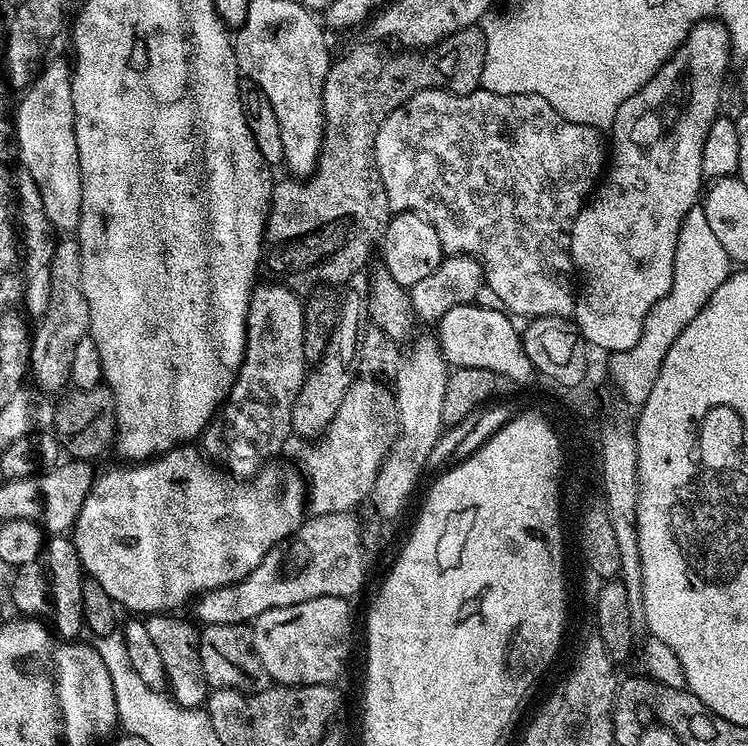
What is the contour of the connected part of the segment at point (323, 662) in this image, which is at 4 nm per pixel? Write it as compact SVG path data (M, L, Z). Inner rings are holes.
M323 596L322 598L310 598L310 602L298 602L298 606L278 606L258 614L256 620L251 621L252 648L258 654L258 662L266 670L269 681L276 684L331 684L337 683L340 671L344 668L344 663L348 660L348 651L352 648L352 612L348 609L349 601L342 596Z

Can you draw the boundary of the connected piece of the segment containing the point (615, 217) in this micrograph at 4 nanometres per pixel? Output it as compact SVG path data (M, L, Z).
M715 18L699 20L688 31L688 36L682 42L682 46L678 46L678 50L674 50L674 54L670 59L652 75L650 82L646 82L646 86L642 86L633 96L626 98L626 102L622 102L622 106L614 118L610 129L612 144L610 140L610 159L606 164L606 178L601 179L597 183L592 195L588 197L584 207L581 208L580 213L574 218L572 233L570 234L572 267L578 273L579 280L578 291L575 293L576 307L574 309L574 319L589 345L593 349L601 348L604 354L630 350L630 346L634 346L634 342L638 342L638 338L642 334L642 326L644 325L646 314L670 290L672 279L674 278L674 254L676 253L676 243L678 242L680 227L686 218L686 214L691 208L697 207L698 201L702 196L702 185L706 180L702 170L702 145L706 142L706 133L710 130L710 126L722 112L722 108L720 108L720 95L724 92L724 74L728 70L728 60L730 61L731 56L732 44L728 41L728 31L724 23Z

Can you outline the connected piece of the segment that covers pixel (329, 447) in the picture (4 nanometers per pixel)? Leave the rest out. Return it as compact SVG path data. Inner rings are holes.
M356 378L353 379L351 386L346 390L346 394L342 398L342 404L338 406L338 410L334 414L334 418L328 421L326 427L322 432L322 439L319 442L312 442L309 448L304 448L300 452L300 464L304 467L302 471L303 479L306 481L306 504L315 515L321 516L322 514L338 514L339 512L352 512L360 503L367 501L372 495L372 486L376 481L378 470L382 466L382 462L386 458L386 454L392 449L392 438L396 434L396 401L394 399L394 392L391 387L383 388L379 384L381 382L376 378Z

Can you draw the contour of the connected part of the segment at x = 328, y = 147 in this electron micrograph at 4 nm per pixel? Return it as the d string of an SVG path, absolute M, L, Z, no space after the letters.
M473 26L460 29L456 33L450 34L444 40L440 40L436 44L432 44L428 47L422 47L419 50L393 51L393 56L388 52L379 52L379 50L375 48L377 45L375 43L372 44L360 44L357 48L350 49L341 60L333 59L328 65L328 73L324 79L324 89L322 90L324 141L322 142L320 157L316 163L316 169L312 171L312 175L305 180L300 178L287 178L288 180L277 179L272 185L272 197L270 198L268 217L266 218L266 226L264 227L262 260L266 268L269 268L269 270L276 275L273 277L275 277L279 283L285 284L287 288L293 288L293 290L301 294L307 294L321 286L347 285L349 281L351 281L352 275L365 267L363 264L367 262L371 254L373 256L374 251L380 243L381 236L384 235L384 231L390 219L390 209L388 207L388 199L386 198L386 190L382 186L382 178L376 169L374 142L376 141L376 135L385 118L398 106L402 106L404 101L410 99L415 92L421 92L427 88L444 88L448 92L453 92L459 96L462 94L470 94L480 88L482 66L486 58L486 38L479 27Z

